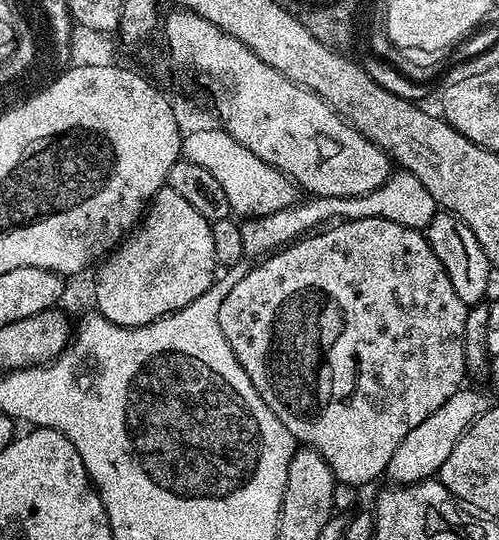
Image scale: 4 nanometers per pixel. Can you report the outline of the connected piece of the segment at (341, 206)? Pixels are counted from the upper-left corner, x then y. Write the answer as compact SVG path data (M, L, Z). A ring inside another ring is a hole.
M397 169L388 175L374 192L366 192L357 198L339 198L338 196L305 197L293 206L282 208L278 212L263 214L257 218L244 218L240 222L242 232L242 252L245 259L260 260L265 256L313 233L337 220L350 218L381 218L406 228L427 231L428 226L438 213L434 196L422 185L422 180L408 170Z

